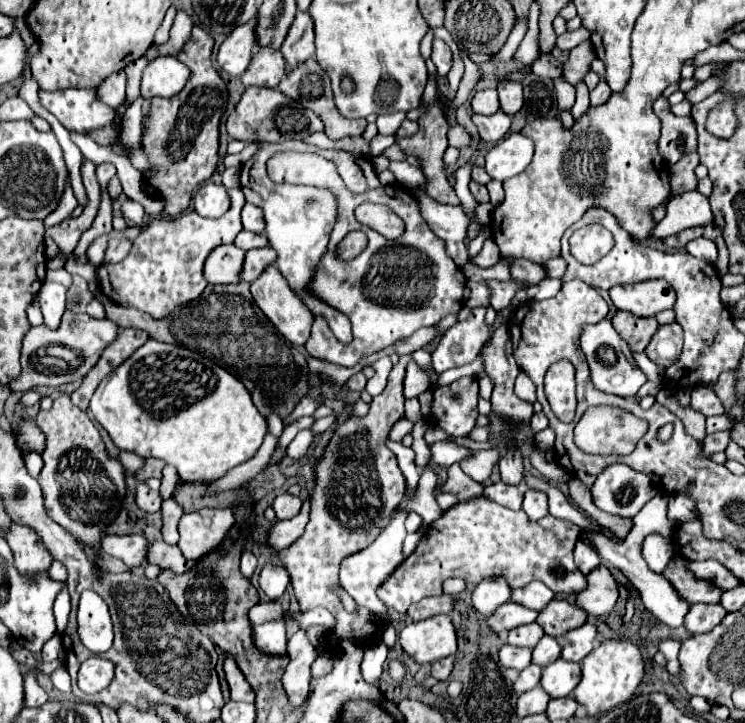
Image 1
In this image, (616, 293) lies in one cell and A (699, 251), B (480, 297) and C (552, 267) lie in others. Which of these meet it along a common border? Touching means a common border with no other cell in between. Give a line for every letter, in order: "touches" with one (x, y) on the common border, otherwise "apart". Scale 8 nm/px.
A: apart
B: apart
C: apart

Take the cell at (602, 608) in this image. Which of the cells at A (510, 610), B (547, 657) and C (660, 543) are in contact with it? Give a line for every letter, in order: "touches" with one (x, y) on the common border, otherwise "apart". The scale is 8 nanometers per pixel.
A: apart
B: apart
C: apart

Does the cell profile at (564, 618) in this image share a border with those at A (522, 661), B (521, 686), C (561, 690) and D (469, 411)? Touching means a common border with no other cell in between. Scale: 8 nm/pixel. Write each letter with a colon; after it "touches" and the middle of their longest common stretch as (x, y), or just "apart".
A: apart
B: apart
C: apart
D: apart

